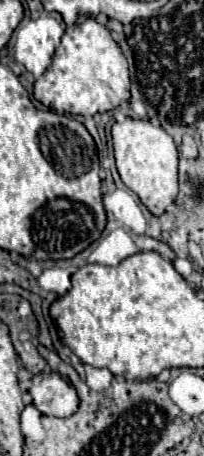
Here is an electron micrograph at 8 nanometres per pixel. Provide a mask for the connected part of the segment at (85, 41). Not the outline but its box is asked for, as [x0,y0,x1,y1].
[33,19,129,117]

